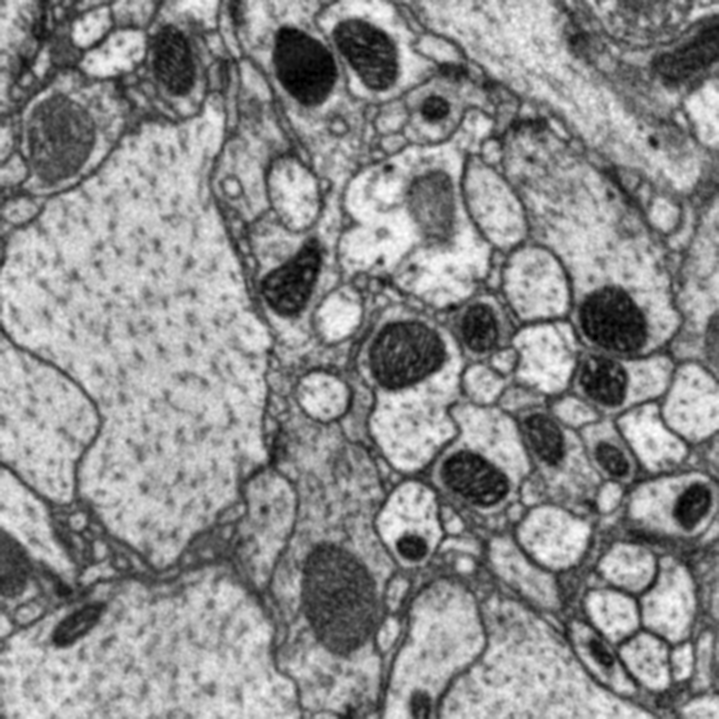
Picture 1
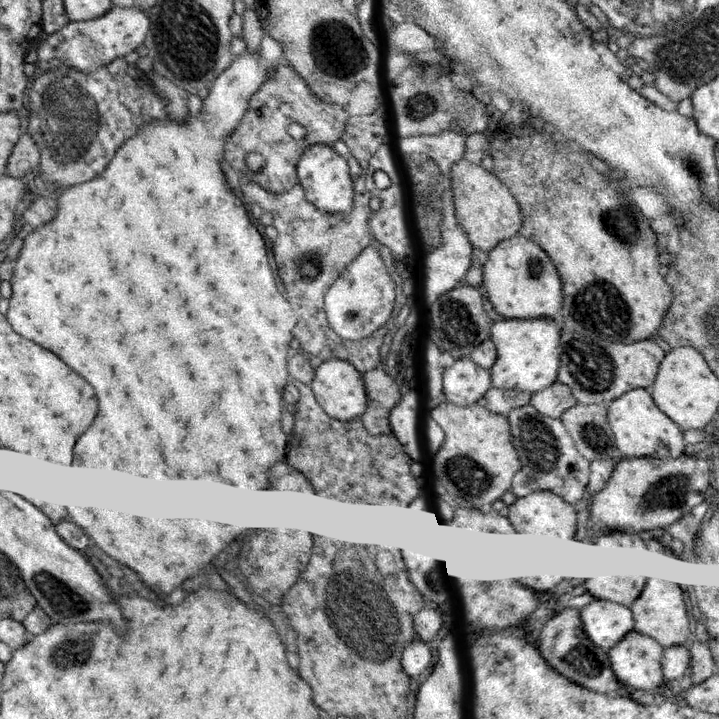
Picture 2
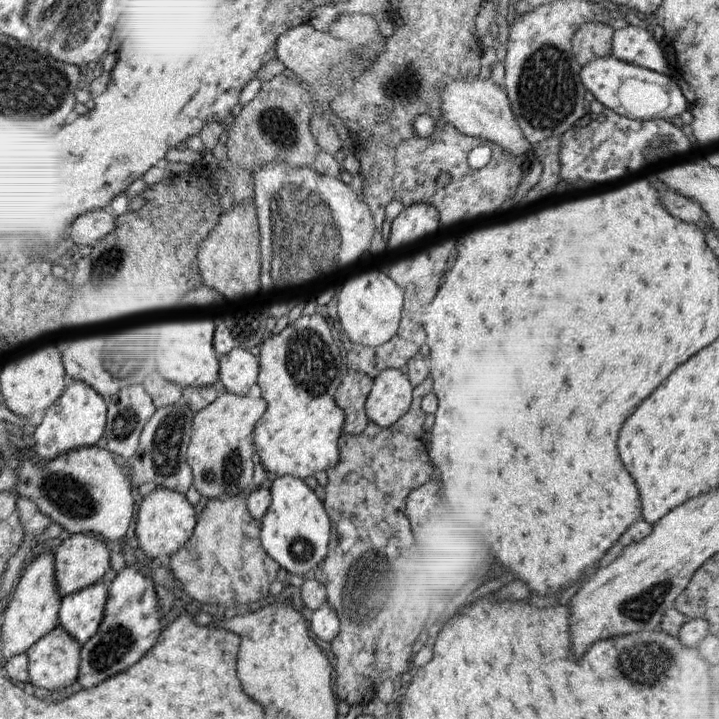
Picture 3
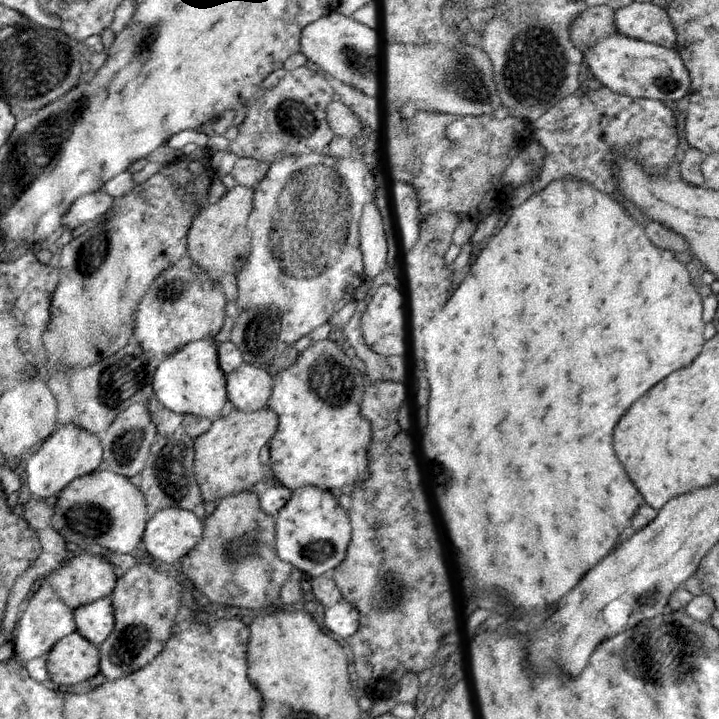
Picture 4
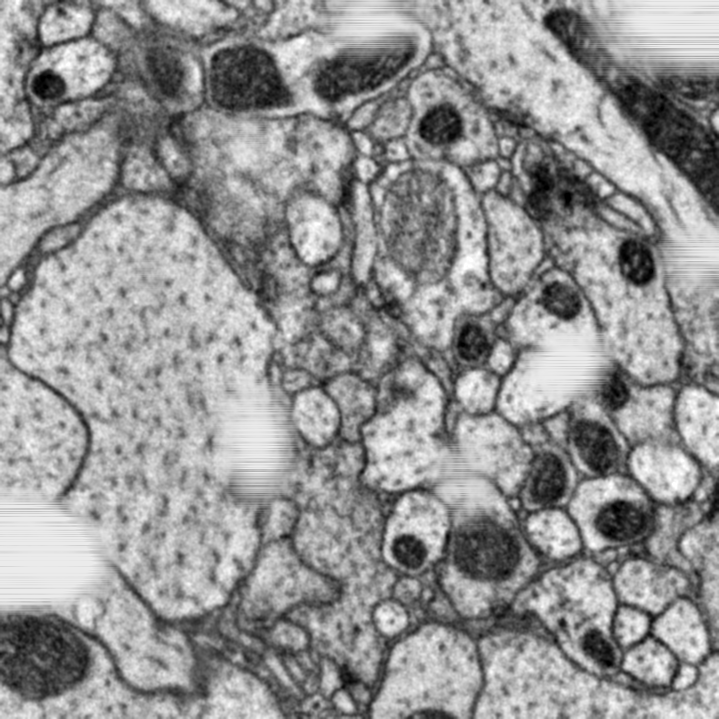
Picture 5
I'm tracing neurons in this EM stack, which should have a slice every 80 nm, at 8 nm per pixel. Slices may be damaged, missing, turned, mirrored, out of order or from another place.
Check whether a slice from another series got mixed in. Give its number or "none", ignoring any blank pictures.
none

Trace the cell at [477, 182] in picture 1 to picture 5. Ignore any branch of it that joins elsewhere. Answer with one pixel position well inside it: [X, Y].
[515, 241]

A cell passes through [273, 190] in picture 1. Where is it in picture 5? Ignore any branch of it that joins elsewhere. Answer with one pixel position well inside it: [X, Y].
[313, 225]

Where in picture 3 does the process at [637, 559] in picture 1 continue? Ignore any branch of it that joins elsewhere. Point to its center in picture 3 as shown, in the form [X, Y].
[81, 559]

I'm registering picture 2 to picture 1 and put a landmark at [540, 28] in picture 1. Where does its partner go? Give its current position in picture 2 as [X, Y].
[537, 22]

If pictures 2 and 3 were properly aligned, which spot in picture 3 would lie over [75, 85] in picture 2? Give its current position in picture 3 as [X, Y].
[649, 129]

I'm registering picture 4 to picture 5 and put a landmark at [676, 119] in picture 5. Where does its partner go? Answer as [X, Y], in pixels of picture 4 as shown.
[48, 118]

